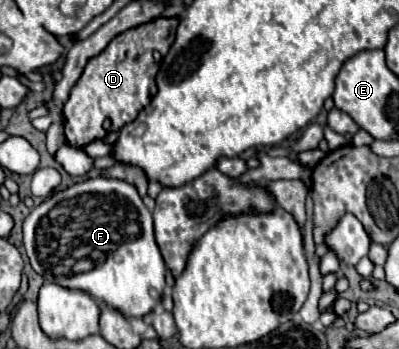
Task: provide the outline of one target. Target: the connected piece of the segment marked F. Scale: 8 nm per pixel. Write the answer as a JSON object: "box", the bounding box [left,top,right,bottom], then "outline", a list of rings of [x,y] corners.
{"box":[23,175,167,317],"outline":[[[99,175],[75,183],[65,191],[53,193],[39,207],[35,207],[23,221],[23,245],[31,261],[31,267],[45,281],[85,291],[97,301],[103,301],[113,309],[121,311],[123,315],[143,317],[161,299],[167,267],[153,237],[153,217],[141,201],[135,185],[123,179]]]}

